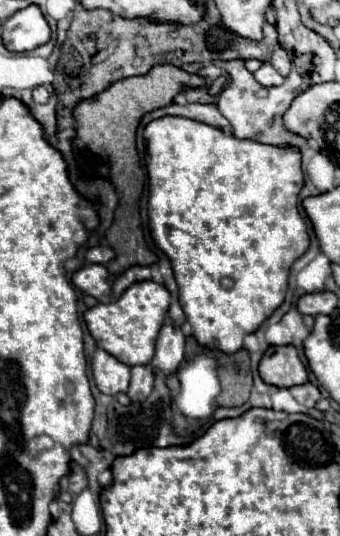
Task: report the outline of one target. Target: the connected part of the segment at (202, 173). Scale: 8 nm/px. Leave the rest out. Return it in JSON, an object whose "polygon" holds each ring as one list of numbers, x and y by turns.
{"polygon":[[165,116,147,124,143,132,147,140,147,174,149,174,149,226,155,244,167,254,171,260,171,268,179,286,179,304,185,312,187,322,193,328,193,336,199,346,207,346,209,350,221,350,225,354,235,354,243,348,243,338,253,334,285,300,287,278,291,264,305,254,309,248,309,236,305,222,297,210,297,196,303,188,303,170,301,156,297,148,273,148,267,144,259,144,255,140,239,140,235,136,227,136,223,130,181,118,181,116]]}

